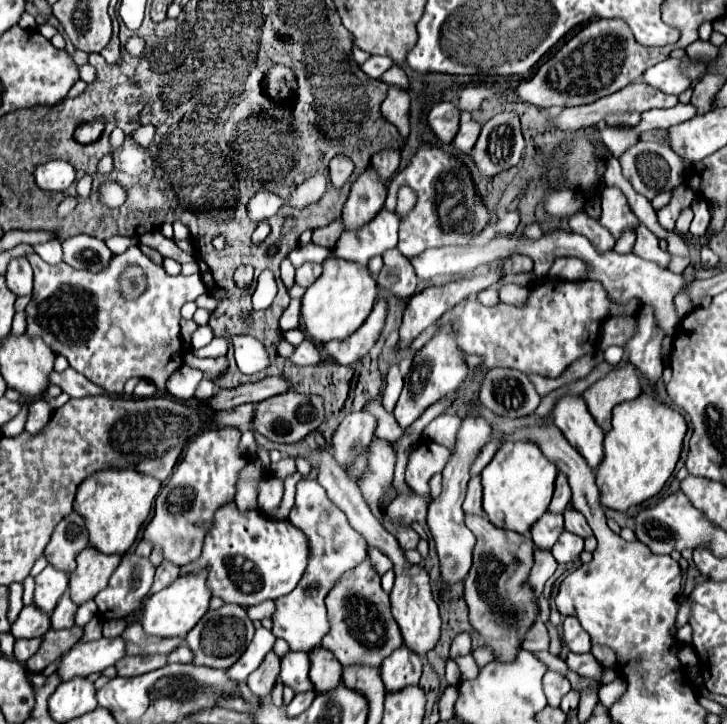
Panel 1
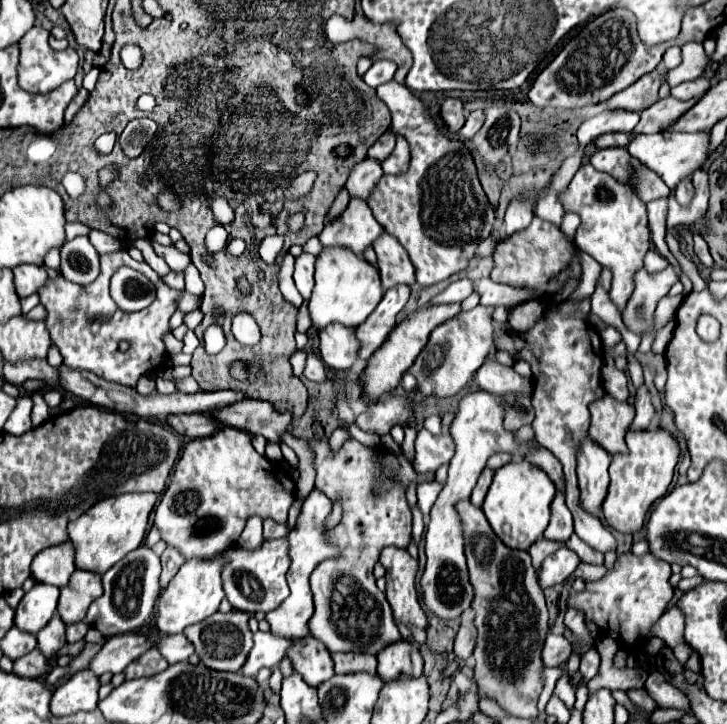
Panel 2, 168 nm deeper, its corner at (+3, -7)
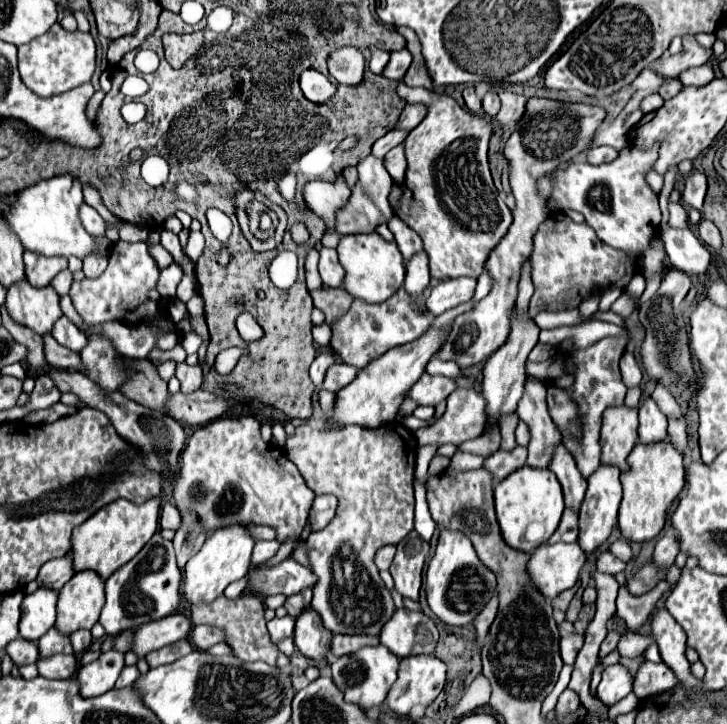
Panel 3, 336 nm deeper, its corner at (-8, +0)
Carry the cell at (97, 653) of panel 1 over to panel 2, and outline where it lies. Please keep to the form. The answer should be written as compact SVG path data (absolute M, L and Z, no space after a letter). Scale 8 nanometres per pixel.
M137 632L117 634L113 638L107 638L101 652L97 652L97 656L89 662L89 670L95 672L97 676L105 672L119 674L143 652L147 652L149 646L151 646L149 640Z

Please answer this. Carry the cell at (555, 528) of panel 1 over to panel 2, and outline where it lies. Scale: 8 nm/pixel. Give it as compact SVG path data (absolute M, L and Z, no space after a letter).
M557 492L551 502L551 522L543 532L543 538L553 542L567 542L571 534L573 534L573 518L565 506L565 496Z

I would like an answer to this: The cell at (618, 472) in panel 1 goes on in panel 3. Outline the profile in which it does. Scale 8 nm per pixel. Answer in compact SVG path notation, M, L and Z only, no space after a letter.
M670 443L636 445L628 455L628 473L622 473L622 503L618 515L618 527L626 541L644 543L654 539L666 525L666 515L674 499L684 487L684 461L682 455L672 449Z

